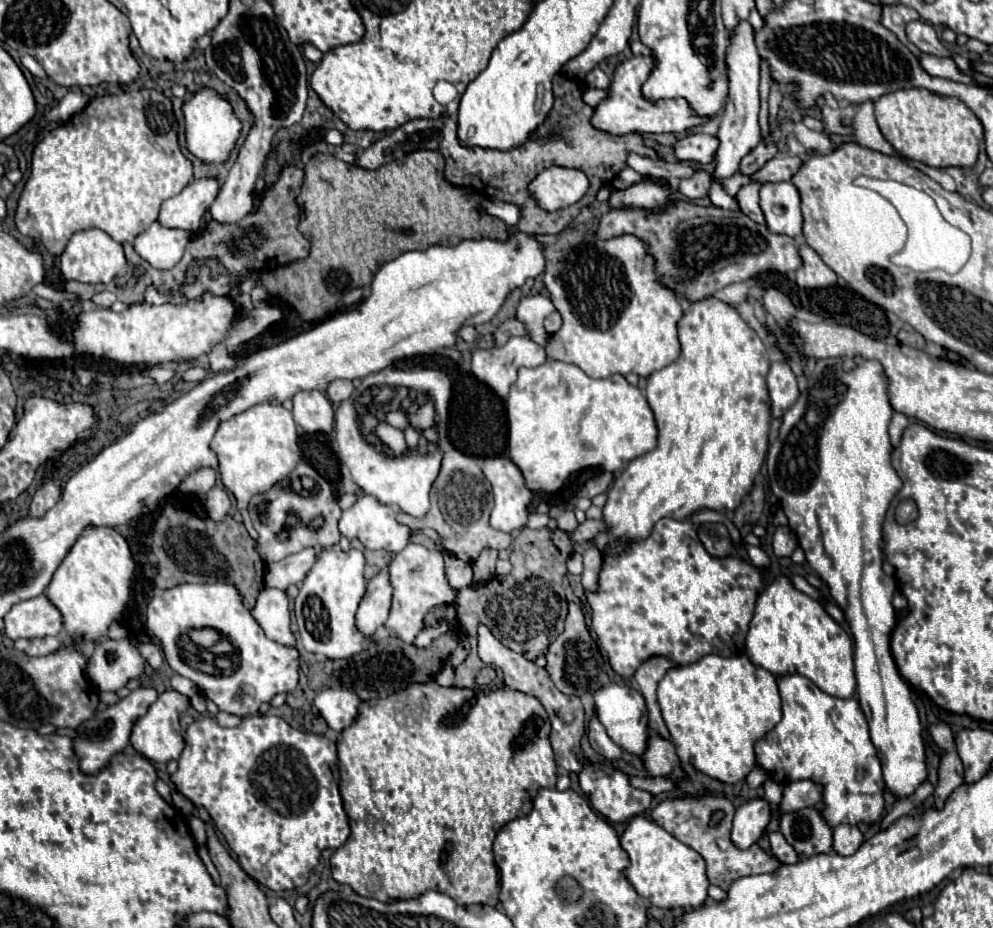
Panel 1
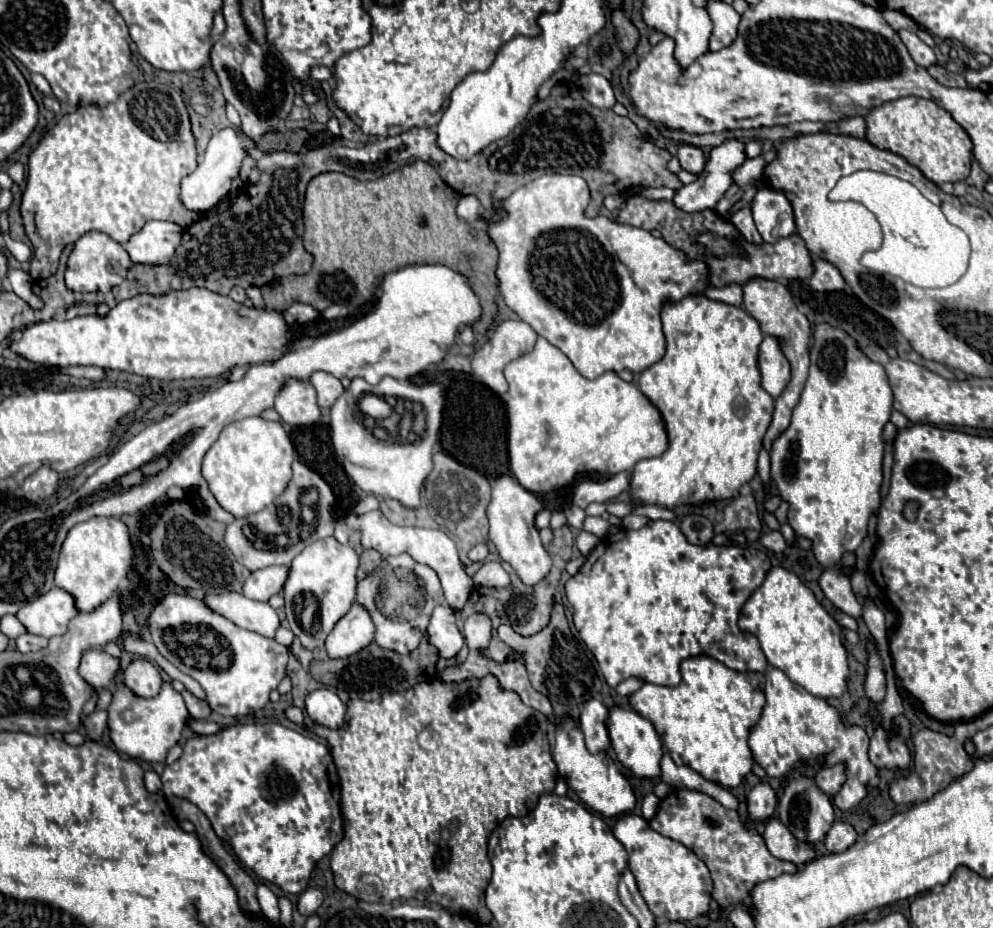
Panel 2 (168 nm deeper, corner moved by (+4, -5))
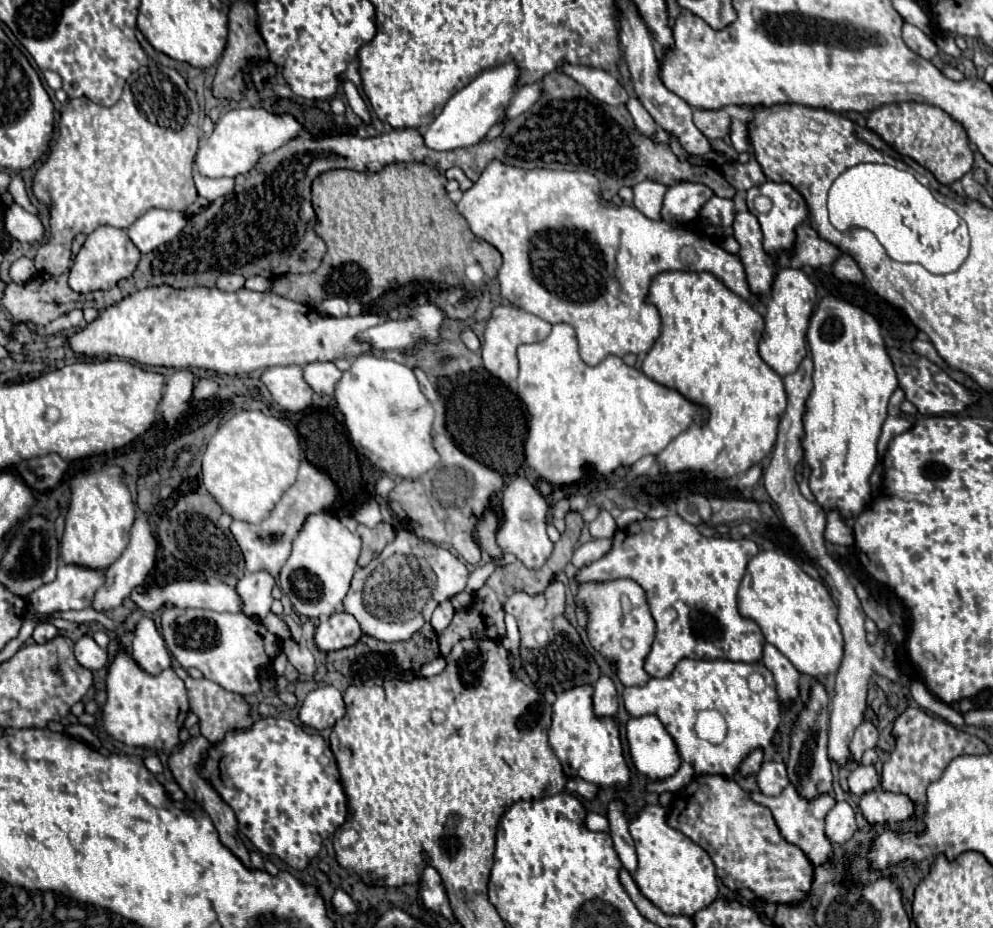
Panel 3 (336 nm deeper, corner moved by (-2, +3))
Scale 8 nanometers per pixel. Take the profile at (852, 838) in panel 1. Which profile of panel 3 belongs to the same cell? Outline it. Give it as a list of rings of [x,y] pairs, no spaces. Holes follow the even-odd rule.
[[[835,803],[833,809],[825,817],[825,835],[833,843],[847,843],[857,831],[857,821],[855,821],[855,811],[845,803]]]

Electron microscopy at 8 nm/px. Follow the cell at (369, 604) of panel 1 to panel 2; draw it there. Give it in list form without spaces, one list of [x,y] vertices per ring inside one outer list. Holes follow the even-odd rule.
[[[353,605],[347,615],[343,615],[333,631],[325,639],[325,651],[329,657],[349,657],[365,649],[373,641],[373,621],[361,605]]]

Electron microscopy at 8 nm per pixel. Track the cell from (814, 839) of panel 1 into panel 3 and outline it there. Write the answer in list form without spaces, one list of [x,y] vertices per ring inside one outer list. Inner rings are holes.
[[[817,683],[811,689],[809,701],[805,705],[805,709],[799,715],[799,721],[795,723],[793,729],[793,737],[791,737],[791,755],[789,755],[789,763],[787,763],[787,773],[789,773],[789,781],[795,785],[799,797],[805,799],[815,799],[823,793],[833,793],[833,785],[831,785],[831,763],[827,757],[827,721],[829,721],[829,693],[825,689],[825,685]]]

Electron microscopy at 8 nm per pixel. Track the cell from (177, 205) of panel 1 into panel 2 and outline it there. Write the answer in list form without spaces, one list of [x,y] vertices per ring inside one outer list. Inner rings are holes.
[[[225,127],[225,129],[217,131],[211,137],[211,141],[207,145],[207,151],[201,157],[197,169],[181,181],[181,199],[183,199],[185,207],[187,209],[197,209],[197,211],[211,211],[229,193],[231,183],[239,177],[241,161],[245,159],[247,151],[253,149],[253,147],[255,147],[255,141],[239,129]]]

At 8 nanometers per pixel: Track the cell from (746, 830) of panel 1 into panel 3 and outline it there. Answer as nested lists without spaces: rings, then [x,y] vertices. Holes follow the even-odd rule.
[[[777,761],[763,763],[761,771],[757,773],[757,785],[763,795],[779,795],[789,785],[785,765]]]

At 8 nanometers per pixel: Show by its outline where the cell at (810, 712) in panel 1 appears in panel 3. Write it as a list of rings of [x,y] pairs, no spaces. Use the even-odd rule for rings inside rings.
[[[765,645],[763,649],[763,663],[773,673],[777,683],[777,695],[781,705],[787,709],[795,703],[799,697],[799,671],[793,667],[793,663],[779,653],[773,645]]]

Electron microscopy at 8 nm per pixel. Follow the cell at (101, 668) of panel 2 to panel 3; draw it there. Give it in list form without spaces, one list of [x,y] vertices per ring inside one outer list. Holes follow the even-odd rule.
[[[89,635],[81,637],[75,643],[75,657],[83,667],[87,667],[91,671],[99,671],[107,665],[107,651],[103,651]]]

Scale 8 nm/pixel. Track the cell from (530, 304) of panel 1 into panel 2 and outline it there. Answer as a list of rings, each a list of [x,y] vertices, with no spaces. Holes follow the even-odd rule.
[[[539,337],[537,339],[537,345],[531,353],[525,353],[521,355],[519,359],[511,361],[507,367],[505,367],[505,379],[509,383],[509,403],[507,403],[507,415],[509,415],[509,467],[511,467],[511,473],[517,477],[517,481],[531,493],[547,493],[547,491],[553,491],[553,489],[559,489],[559,487],[565,487],[569,485],[575,475],[579,473],[585,473],[585,471],[597,471],[597,473],[603,473],[603,475],[615,475],[615,473],[621,473],[621,471],[631,471],[635,467],[637,461],[641,459],[647,459],[647,457],[659,457],[665,453],[665,449],[669,447],[669,439],[667,439],[667,429],[665,429],[665,421],[659,413],[659,409],[633,385],[633,383],[627,383],[623,381],[617,373],[613,371],[605,371],[601,377],[589,381],[585,379],[575,367],[573,363],[567,359],[567,355],[557,349],[555,345],[551,345],[547,339]]]

